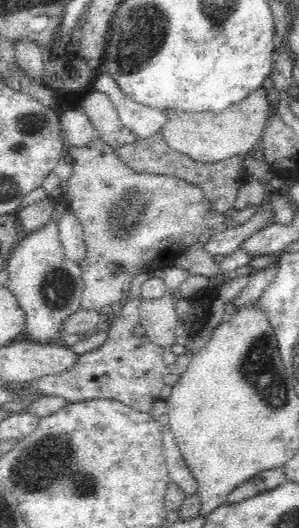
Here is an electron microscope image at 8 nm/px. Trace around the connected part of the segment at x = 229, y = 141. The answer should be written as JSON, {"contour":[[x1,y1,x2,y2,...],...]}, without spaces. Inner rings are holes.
{"contour":[[263,86,244,100,224,108,222,112,184,112,175,108,164,111,166,124,160,130,163,140,174,151,203,164,215,164,234,156,248,156,259,147,268,117,274,108,268,104,268,90]]}

